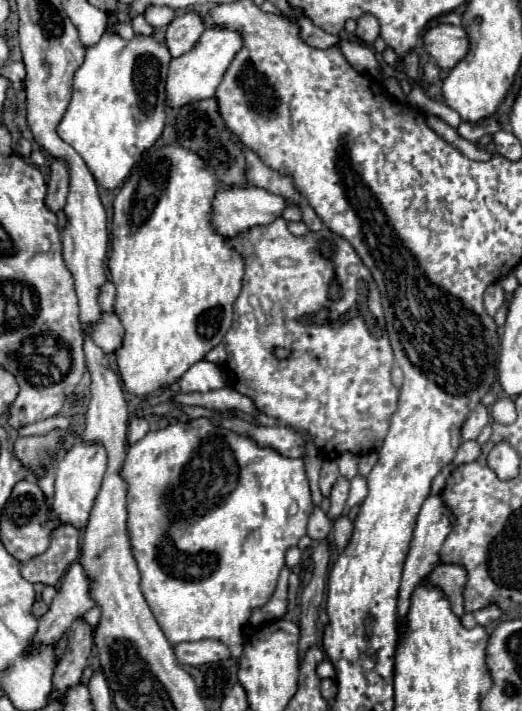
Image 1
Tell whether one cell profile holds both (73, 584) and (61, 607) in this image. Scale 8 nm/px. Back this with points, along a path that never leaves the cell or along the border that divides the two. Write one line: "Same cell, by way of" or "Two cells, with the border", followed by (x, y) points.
Same cell, by way of (65, 596)

